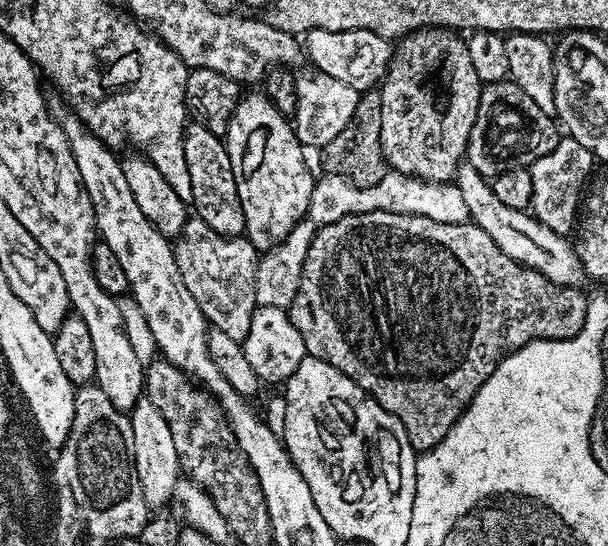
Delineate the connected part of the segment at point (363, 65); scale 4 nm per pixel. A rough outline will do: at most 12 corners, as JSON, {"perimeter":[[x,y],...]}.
{"perimeter":[[366,29],[303,36],[315,70],[361,93],[383,80],[394,50]]}

